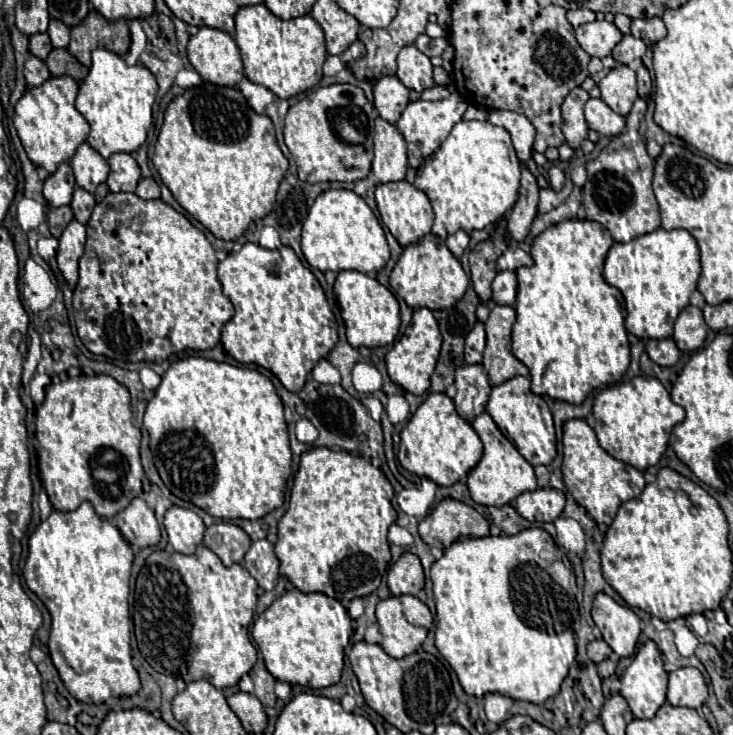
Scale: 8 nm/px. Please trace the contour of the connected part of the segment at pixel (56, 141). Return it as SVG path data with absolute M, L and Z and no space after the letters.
M50 77L38 87L26 87L24 95L14 107L14 127L34 165L44 167L54 173L60 163L70 161L80 143L86 141L90 133L88 121L74 107L78 95L78 83L72 77Z

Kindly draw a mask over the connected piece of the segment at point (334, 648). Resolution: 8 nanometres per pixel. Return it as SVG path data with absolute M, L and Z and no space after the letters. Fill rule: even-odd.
M298 589L280 595L262 615L258 615L252 625L252 637L264 655L266 669L280 681L312 689L330 687L340 681L344 667L344 646L349 645L352 632L352 619L338 599L326 597L324 593L302 593Z

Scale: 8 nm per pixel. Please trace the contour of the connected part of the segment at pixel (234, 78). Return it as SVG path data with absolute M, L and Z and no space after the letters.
M200 27L188 43L188 59L204 81L236 87L244 77L240 51L234 39L212 27Z

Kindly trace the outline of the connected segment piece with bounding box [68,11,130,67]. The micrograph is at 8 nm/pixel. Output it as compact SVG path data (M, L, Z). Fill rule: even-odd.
M90 11L82 25L74 25L68 51L78 57L78 61L90 67L90 53L94 47L106 47L118 55L124 55L130 47L128 21L106 21L98 11Z

